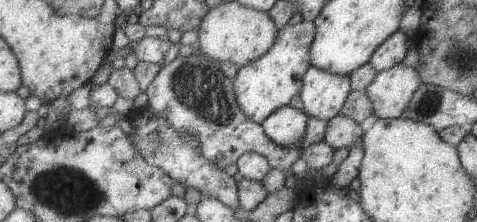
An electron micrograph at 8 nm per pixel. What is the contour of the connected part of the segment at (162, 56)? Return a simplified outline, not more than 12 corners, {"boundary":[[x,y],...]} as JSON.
{"boundary":[[167,37],[131,43],[138,61],[162,68],[181,55],[182,45]]}

